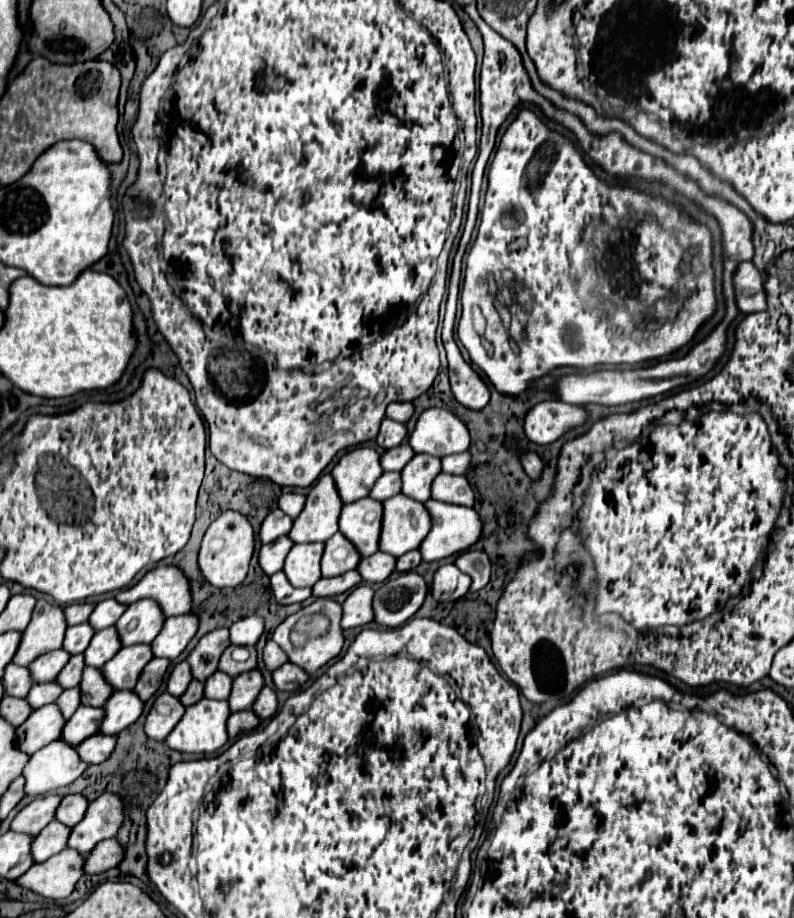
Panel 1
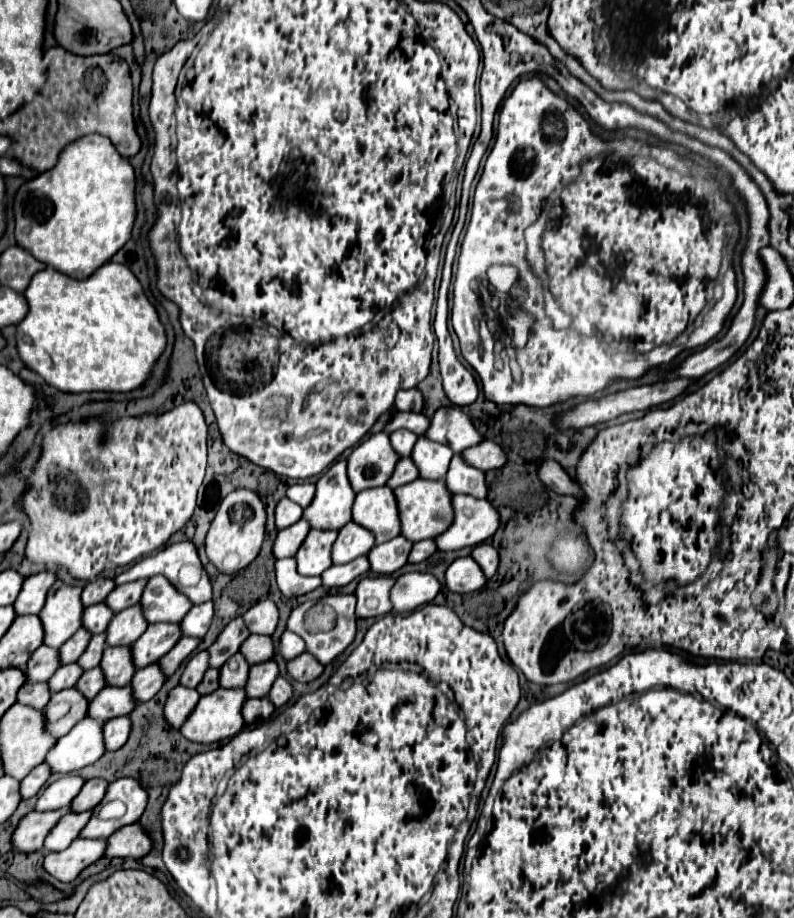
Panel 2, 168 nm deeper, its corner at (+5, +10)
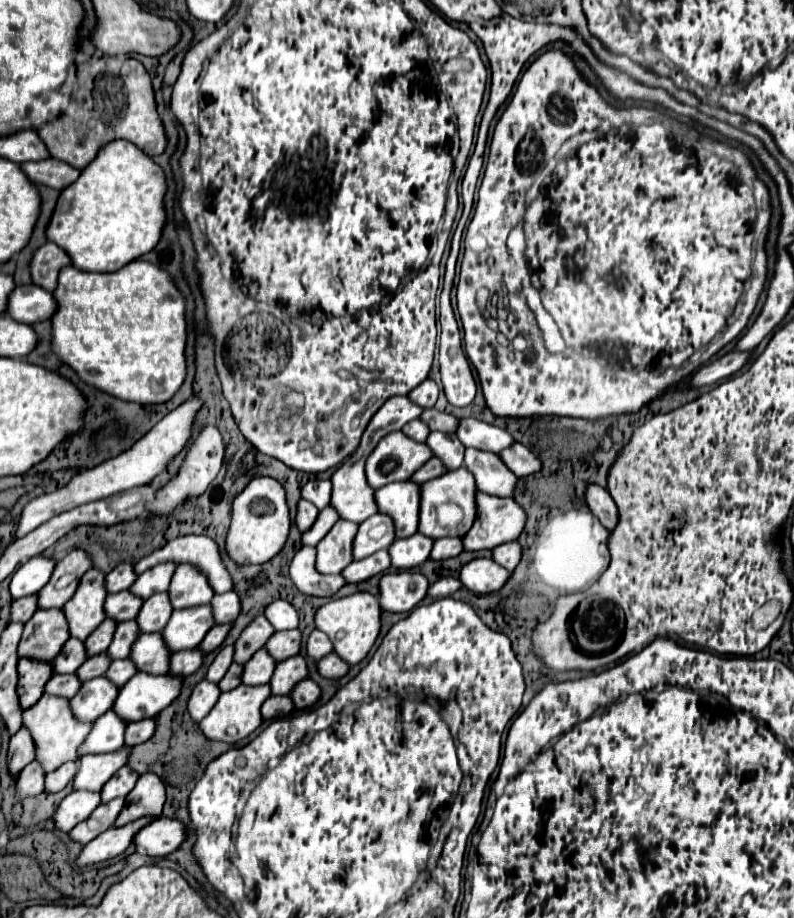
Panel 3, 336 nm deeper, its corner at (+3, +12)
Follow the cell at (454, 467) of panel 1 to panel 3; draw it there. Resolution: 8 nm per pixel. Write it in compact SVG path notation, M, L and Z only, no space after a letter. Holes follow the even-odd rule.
M511 444L507 450L499 452L499 458L505 462L507 468L517 470L517 476L527 476L533 474L533 470L539 470L541 462L535 458L535 452L525 448L523 444Z

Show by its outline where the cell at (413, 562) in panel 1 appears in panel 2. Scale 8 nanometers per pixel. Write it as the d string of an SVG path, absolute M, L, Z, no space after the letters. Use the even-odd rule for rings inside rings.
M421 540L421 542L417 542L415 546L413 546L413 550L411 550L411 554L409 554L409 562L411 564L419 564L419 562L423 562L423 560L427 560L431 554L435 554L437 552L437 544L435 544L435 540Z

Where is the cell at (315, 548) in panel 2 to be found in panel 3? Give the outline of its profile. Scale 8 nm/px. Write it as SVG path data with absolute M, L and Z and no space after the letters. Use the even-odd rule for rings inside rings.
M337 522L327 536L317 544L317 560L315 568L321 574L339 574L343 566L347 566L351 558L351 538L355 538L357 524L353 522Z

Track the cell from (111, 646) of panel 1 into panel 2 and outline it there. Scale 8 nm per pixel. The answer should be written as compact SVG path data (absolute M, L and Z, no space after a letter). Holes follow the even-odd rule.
M131 606L125 608L121 612L115 614L115 618L111 620L109 628L107 628L107 644L109 646L129 646L133 644L133 640L137 640L145 628L147 628L147 620L143 616L143 608Z

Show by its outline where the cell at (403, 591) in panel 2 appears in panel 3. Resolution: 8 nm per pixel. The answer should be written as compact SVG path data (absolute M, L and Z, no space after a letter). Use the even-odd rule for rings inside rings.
M439 578L427 588L427 598L445 598L451 596L457 588L461 588L461 582L457 578Z

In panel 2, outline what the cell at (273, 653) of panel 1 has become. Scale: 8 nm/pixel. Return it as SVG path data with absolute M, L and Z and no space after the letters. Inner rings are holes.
M287 630L287 632L281 636L281 640L279 640L279 644L277 644L277 650L283 654L285 660L293 660L293 658L297 658L299 654L305 652L305 642L303 642L297 634L293 634L293 632Z

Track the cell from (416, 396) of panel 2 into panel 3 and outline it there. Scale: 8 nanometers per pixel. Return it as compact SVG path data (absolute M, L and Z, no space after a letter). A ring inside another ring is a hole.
M427 378L415 390L411 390L411 394L407 394L407 398L411 398L411 402L421 406L421 408L433 408L433 404L437 400L437 394L439 394L437 384L431 378Z

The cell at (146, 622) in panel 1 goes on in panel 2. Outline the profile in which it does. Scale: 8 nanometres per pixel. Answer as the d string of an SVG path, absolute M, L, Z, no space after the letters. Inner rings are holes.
M153 576L149 580L139 604L143 606L149 624L179 622L181 616L193 608L193 602L187 600L187 596L181 594L165 576Z

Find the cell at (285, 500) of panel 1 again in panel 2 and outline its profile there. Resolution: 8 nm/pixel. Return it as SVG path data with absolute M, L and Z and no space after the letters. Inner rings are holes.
M311 482L293 484L287 490L287 498L297 502L301 508L307 508L313 502L313 496L315 496L315 484L311 484Z

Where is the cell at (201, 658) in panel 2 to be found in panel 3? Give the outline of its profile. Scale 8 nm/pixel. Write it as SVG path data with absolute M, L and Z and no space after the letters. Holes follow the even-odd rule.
M223 646L221 648L221 652L215 656L215 660L211 662L211 666L209 666L207 674L205 674L205 678L209 682L219 682L219 678L223 678L225 670L231 664L231 654L233 654L233 646Z

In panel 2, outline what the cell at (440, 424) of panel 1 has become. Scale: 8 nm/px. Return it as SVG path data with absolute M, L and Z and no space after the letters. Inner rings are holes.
M439 408L431 418L431 428L425 434L427 438L447 444L455 454L481 444L485 438L475 430L471 420L457 408Z

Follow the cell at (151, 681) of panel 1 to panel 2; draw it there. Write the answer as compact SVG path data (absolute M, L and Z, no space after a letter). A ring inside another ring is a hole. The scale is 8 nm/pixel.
M183 636L183 640L179 640L177 642L177 646L167 654L167 656L163 656L161 658L161 668L163 668L163 672L167 674L167 676L171 676L173 672L177 672L177 668L195 652L195 648L199 646L199 642L201 642L201 638L193 638L193 636Z

